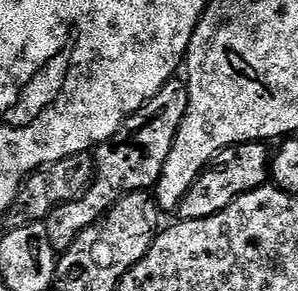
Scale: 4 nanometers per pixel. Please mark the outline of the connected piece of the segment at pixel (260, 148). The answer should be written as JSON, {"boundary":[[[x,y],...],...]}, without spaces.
{"boundary":[[[265,143],[233,144],[225,148],[220,154],[211,158],[210,165],[199,174],[196,182],[184,194],[184,198],[178,203],[176,216],[178,220],[195,220],[196,218],[208,218],[220,210],[227,208],[237,196],[243,196],[245,192],[251,192],[263,187],[270,176],[270,162],[272,152]]]}

